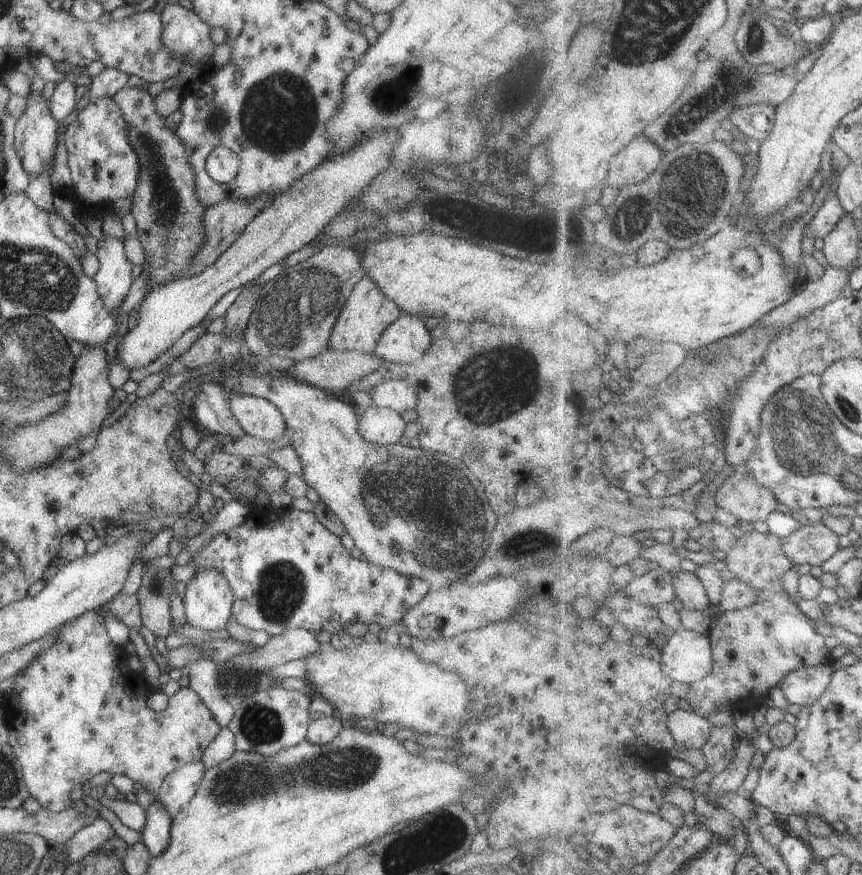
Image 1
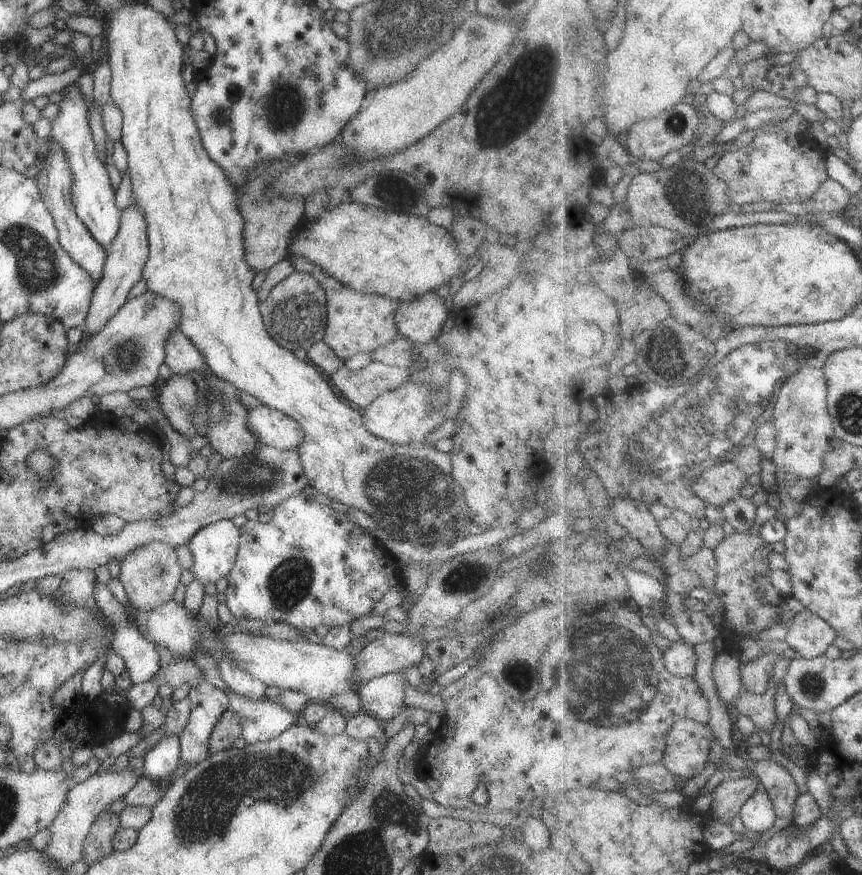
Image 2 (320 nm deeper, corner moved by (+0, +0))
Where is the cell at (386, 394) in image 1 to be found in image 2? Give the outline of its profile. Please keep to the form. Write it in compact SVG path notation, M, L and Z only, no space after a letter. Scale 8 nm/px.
M372 361L364 368L350 370L342 365L331 374L334 386L358 409L365 409L381 394L400 386L409 378L407 367L393 367Z

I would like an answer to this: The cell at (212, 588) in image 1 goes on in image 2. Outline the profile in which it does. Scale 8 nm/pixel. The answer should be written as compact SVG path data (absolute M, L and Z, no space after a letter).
M220 520L194 534L187 544L194 558L194 580L205 585L227 578L239 550L239 537L240 530L231 520Z

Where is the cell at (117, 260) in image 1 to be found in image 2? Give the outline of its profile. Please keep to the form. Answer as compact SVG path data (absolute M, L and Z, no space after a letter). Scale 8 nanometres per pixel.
M72 83L67 87L64 98L60 100L58 106L60 106L60 112L52 122L50 137L58 140L70 164L73 181L71 192L76 215L88 228L94 240L105 251L110 250L110 244L120 230L121 211L115 204L115 193L112 190L108 172L96 154L96 146L89 126L88 102L84 100L77 83Z

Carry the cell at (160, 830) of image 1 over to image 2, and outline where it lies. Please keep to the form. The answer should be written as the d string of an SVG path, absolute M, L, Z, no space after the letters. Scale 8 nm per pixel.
M166 736L154 744L144 755L142 776L150 778L152 782L174 782L174 772L180 766L179 736Z

